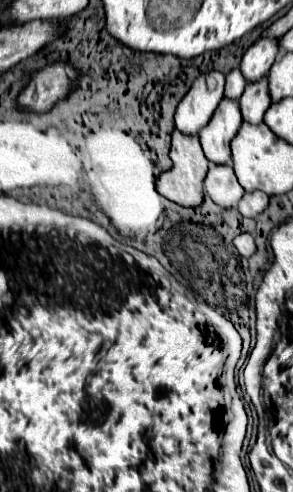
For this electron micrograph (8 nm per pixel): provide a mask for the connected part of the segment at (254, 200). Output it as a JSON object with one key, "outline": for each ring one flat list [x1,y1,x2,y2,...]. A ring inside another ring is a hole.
{"outline":[[246,192,238,204,238,210,246,218,256,218,266,206,268,206,268,196,264,192]]}

